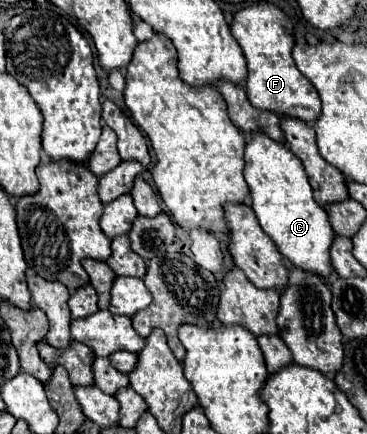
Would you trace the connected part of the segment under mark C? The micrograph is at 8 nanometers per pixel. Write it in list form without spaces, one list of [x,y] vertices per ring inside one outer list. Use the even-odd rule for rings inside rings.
[[[258,131],[248,133],[244,161],[244,179],[248,183],[252,209],[260,227],[270,235],[278,251],[290,263],[310,269],[326,279],[332,271],[328,249],[334,239],[334,229],[330,227],[326,211],[314,203],[312,187],[308,183],[306,171],[302,169],[302,161],[298,161],[298,157],[294,157],[284,143],[278,143]]]

